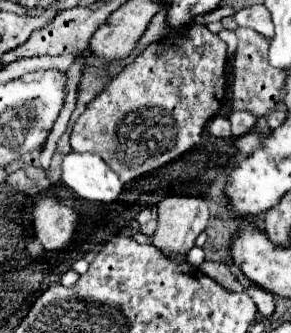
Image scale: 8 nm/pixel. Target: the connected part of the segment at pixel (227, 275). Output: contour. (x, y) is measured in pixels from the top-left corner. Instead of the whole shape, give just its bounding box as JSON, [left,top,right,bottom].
[200,261,242,291]

